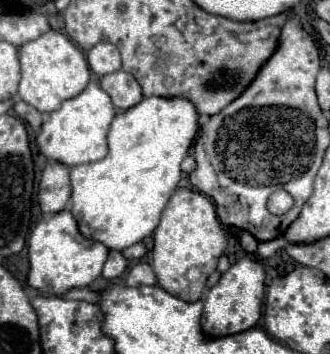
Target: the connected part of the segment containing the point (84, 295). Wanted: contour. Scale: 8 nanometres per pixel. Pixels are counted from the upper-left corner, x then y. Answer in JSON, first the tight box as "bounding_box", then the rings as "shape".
{"bounding_box":[65,289,101,303],"shape":[[[75,289],[75,291],[69,291],[65,297],[77,299],[77,301],[89,301],[89,303],[101,301],[101,293],[93,291],[93,289]]]}

